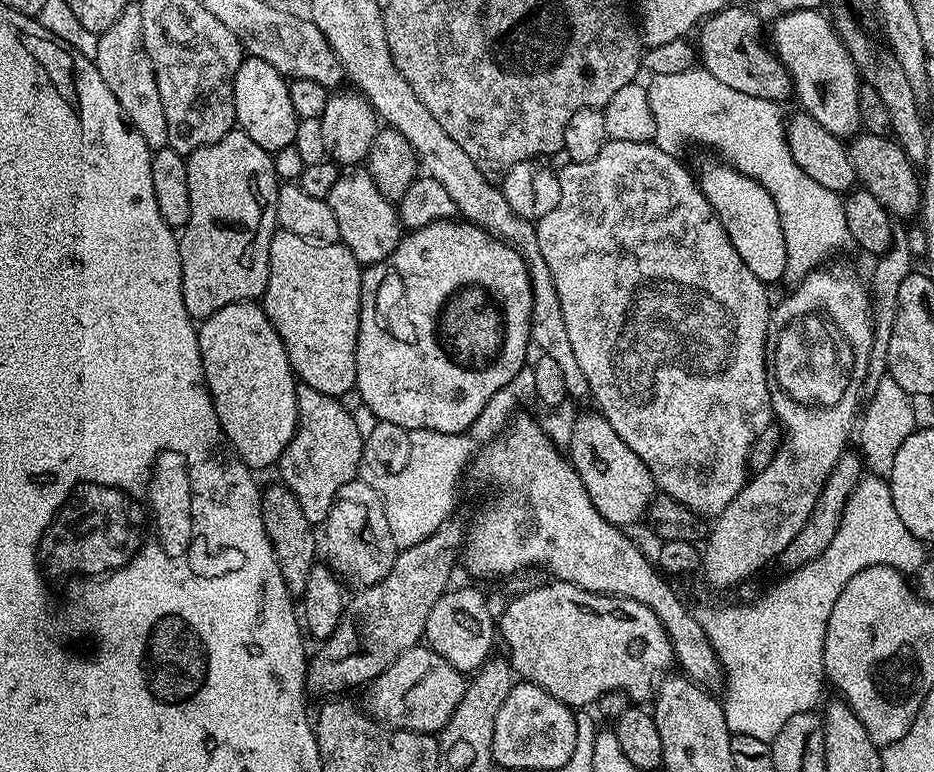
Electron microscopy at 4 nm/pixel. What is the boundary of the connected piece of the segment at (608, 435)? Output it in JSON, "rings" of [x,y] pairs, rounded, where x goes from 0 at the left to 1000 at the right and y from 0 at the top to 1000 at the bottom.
{"rings":[[[634,531],[626,539],[621,539],[612,549],[612,561],[608,565],[607,595],[615,604],[619,619],[623,619],[623,630],[627,630],[627,640],[632,640],[632,650],[636,650],[636,661],[645,666],[653,677],[661,681],[673,681],[681,679],[693,670],[694,657],[698,654],[698,644],[703,641],[702,620],[696,614],[692,598],[662,567],[662,557],[653,552],[653,547],[641,532]]]}

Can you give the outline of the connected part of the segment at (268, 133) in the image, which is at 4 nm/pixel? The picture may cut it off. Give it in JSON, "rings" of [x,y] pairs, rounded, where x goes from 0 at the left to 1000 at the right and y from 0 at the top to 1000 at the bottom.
{"rings":[[[266,73],[255,85],[255,96],[251,96],[251,142],[256,170],[272,179],[288,199],[317,185],[319,152],[310,133],[308,110],[309,105],[301,93],[275,73]]]}

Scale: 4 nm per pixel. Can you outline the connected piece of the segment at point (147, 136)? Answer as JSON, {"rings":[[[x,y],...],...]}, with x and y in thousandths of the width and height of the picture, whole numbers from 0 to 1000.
{"rings":[[[149,4],[135,8],[135,13],[126,18],[126,28],[122,28],[118,39],[106,43],[101,82],[113,111],[118,111],[118,122],[122,122],[126,137],[133,145],[134,155],[143,168],[148,168],[148,174],[152,174],[156,189],[164,194],[179,192],[178,148],[173,144],[173,127],[169,127],[165,85],[154,63],[152,13]]]}

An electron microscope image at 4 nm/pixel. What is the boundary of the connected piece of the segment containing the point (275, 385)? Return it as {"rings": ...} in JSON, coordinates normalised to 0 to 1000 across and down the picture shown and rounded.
{"rings":[[[274,391],[238,396],[228,409],[223,409],[213,421],[210,431],[216,459],[216,474],[227,525],[249,585],[257,592],[266,606],[276,611],[278,606],[291,605],[299,597],[302,583],[313,570],[318,554],[319,495],[306,459],[306,448],[293,427],[289,412],[282,398]]]}

